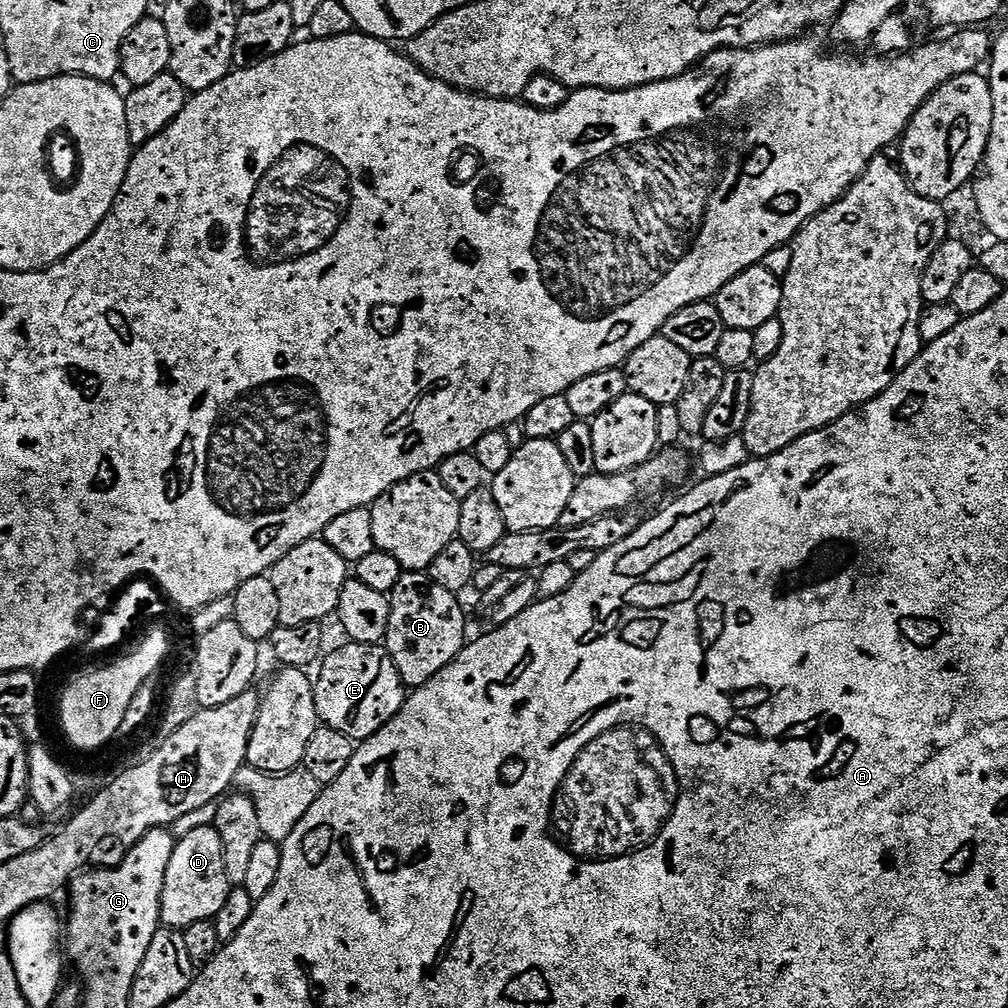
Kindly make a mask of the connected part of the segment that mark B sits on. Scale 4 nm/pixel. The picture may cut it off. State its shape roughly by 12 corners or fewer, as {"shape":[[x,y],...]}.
{"shape":[[401,571],[386,647],[402,682],[430,682],[466,643],[461,597]]}

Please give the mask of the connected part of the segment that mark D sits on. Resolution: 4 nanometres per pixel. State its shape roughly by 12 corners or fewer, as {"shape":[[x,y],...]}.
{"shape":[[215,826],[177,839],[161,925],[213,921],[229,891]]}

